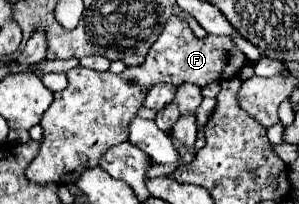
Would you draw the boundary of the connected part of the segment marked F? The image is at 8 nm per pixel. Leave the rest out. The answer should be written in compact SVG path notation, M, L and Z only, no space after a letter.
M174 16L166 22L160 38L152 44L146 60L140 66L126 68L122 74L110 70L96 72L76 66L66 72L68 86L62 92L54 92L52 106L42 116L44 138L38 156L26 168L26 180L32 184L72 184L88 168L98 166L100 156L118 142L124 142L130 132L130 122L144 106L144 98L154 84L198 84L200 88L212 82L224 82L234 78L248 62L240 52L232 36L196 38L190 26Z

